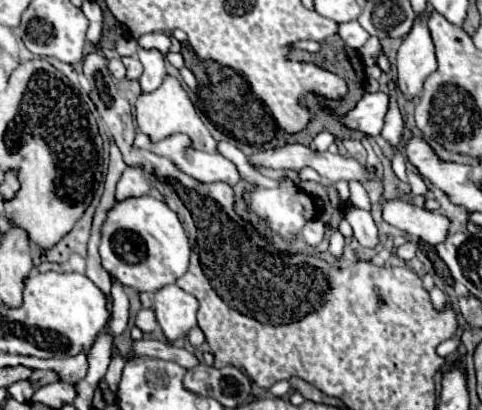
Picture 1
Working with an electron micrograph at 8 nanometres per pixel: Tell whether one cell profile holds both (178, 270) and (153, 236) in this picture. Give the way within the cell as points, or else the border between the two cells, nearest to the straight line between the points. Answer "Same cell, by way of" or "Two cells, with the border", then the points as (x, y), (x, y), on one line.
Same cell, by way of (161, 238)

